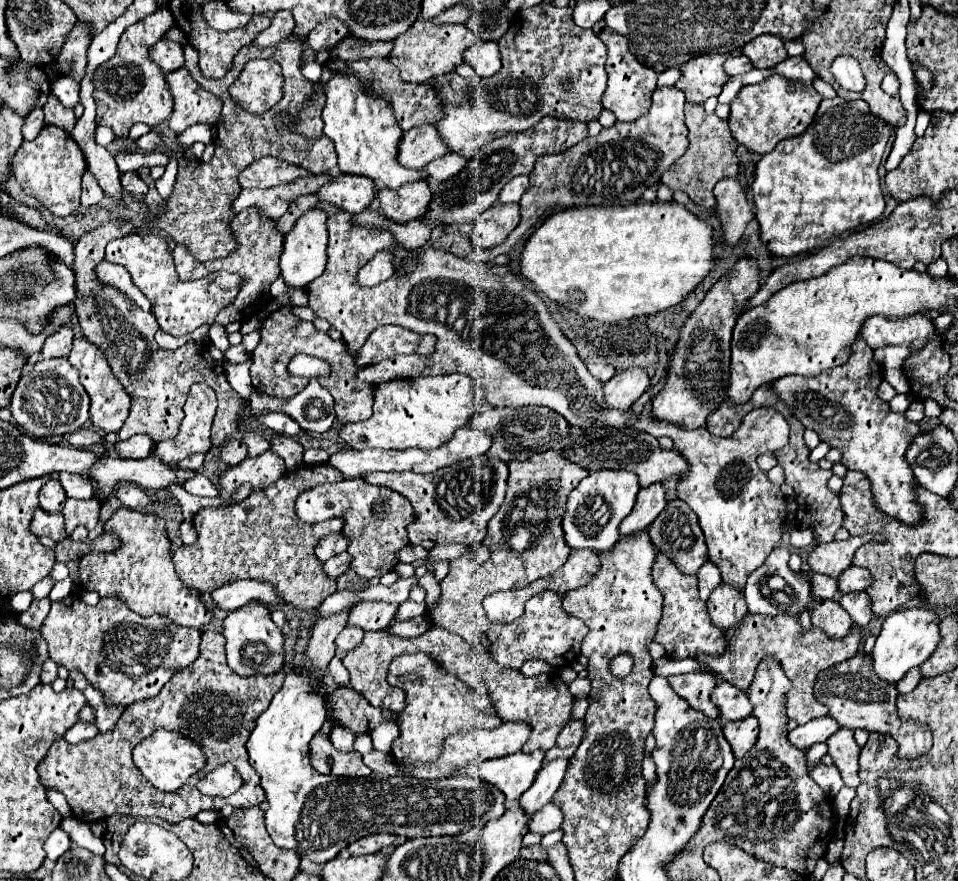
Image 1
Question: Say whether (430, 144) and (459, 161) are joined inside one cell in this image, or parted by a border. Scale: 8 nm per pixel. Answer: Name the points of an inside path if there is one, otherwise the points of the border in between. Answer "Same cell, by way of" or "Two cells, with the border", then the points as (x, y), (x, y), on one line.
Two cells, with the border (424, 170), (425, 166), (427, 166), (429, 162), (432, 162), (433, 160), (435, 160), (435, 158), (440, 158), (441, 156), (448, 154), (448, 151)

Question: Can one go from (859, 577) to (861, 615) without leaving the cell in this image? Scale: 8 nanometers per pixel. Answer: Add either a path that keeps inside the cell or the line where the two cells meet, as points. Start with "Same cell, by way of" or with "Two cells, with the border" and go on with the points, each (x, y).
Two cells, with the border (840, 595), (866, 591)

